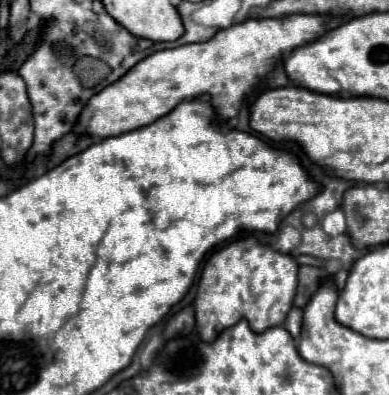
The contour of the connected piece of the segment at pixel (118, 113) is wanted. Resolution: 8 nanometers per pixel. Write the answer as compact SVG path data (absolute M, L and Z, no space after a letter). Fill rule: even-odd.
M284 17L284 19L248 19L228 29L218 31L210 41L180 45L152 53L134 65L124 77L92 95L78 115L72 133L104 139L122 135L132 129L150 125L168 115L178 103L192 101L200 95L210 95L210 105L216 111L216 121L224 123L238 115L246 95L264 79L274 63L292 49L314 41L342 21L324 21L324 17Z

